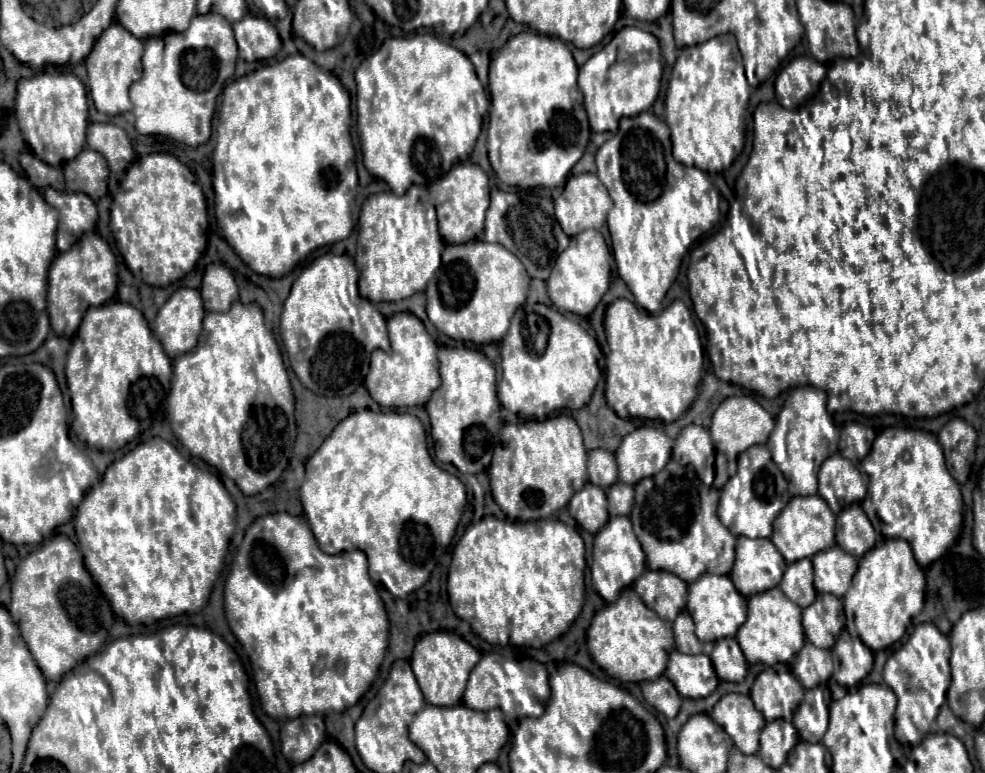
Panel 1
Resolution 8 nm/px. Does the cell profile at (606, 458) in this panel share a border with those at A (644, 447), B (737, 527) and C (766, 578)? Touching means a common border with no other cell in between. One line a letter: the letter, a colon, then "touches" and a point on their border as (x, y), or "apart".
A: touches (616, 466)
B: apart
C: apart

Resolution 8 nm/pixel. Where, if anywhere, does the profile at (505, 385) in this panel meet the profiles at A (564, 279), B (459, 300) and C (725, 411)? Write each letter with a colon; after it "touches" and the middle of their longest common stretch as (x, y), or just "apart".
A: touches (566, 312)
B: touches (510, 323)
C: apart

